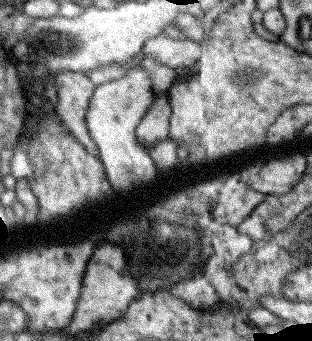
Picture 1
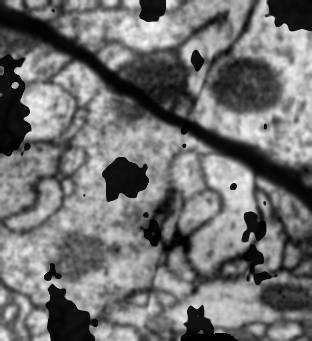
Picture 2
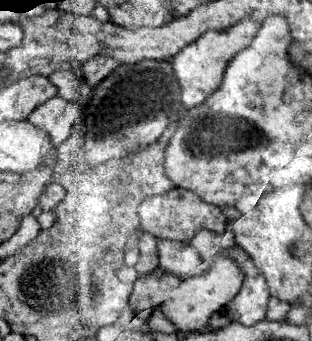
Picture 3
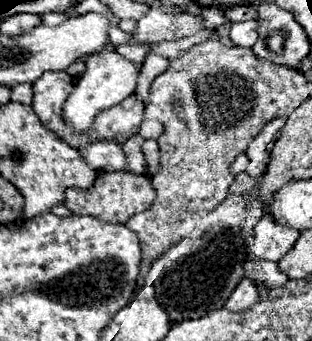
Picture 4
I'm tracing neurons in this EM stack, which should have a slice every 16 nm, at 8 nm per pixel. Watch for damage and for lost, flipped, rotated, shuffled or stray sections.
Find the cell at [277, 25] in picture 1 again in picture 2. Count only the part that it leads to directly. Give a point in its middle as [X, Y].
[38, 323]

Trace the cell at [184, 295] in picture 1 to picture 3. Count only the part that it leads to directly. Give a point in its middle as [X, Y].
[96, 71]

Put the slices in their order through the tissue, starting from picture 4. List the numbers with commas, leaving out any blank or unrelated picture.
4, 3, 2, 1

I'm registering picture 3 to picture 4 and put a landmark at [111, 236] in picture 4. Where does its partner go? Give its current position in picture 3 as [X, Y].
[189, 178]

